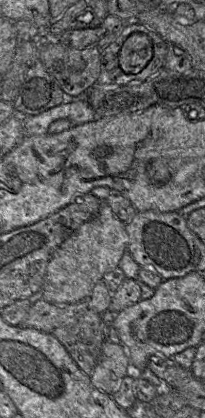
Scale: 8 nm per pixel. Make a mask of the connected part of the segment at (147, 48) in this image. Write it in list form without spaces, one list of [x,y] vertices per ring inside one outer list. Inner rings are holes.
[[[133,33],[120,49],[119,65],[125,73],[138,73],[150,62],[152,55],[150,37],[144,33]]]

